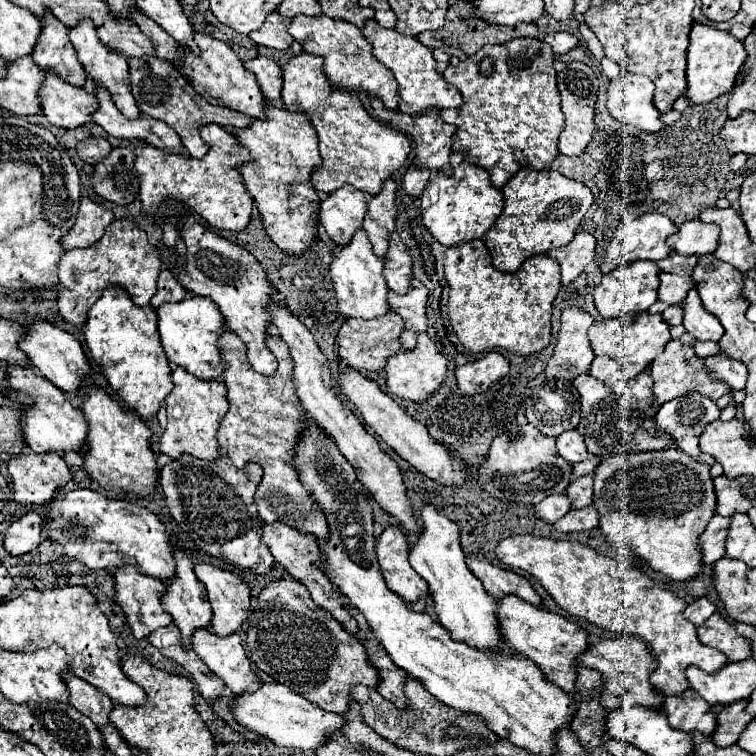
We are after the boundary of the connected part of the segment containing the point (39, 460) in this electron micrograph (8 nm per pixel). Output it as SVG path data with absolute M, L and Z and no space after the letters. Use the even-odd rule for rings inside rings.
M57 452L21 454L9 460L13 478L13 498L21 504L45 504L53 490L63 488L73 476L67 462Z

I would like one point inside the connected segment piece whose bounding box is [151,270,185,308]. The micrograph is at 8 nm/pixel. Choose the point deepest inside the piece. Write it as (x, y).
(168, 289)

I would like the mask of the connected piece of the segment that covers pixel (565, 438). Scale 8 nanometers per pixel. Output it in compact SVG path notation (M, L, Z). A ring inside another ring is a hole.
M569 430L559 436L559 456L571 464L585 462L589 458L585 442L577 430Z

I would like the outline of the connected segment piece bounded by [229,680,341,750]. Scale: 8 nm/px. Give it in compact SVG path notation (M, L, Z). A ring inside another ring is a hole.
M259 680L257 692L243 692L239 696L231 698L231 712L235 720L245 726L247 730L261 734L275 742L277 746L285 748L301 748L301 750L313 750L321 744L321 738L325 734L333 734L337 726L341 726L341 716L325 712L313 704L309 704L305 698L295 694L291 688L283 686L281 682L267 682Z

